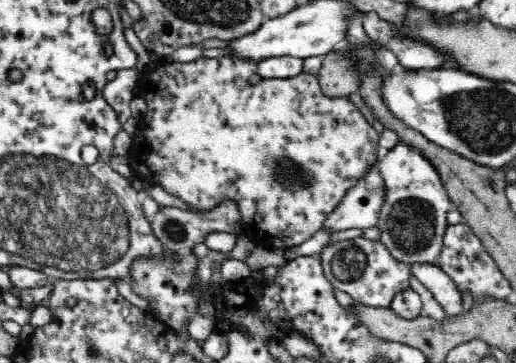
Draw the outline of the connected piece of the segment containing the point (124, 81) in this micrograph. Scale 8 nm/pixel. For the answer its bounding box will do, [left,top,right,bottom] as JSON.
[105,67,142,123]

